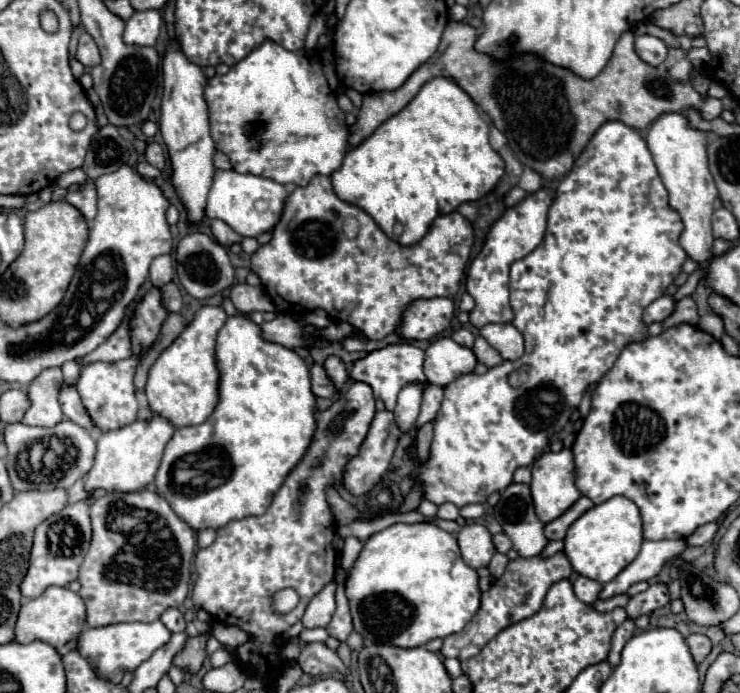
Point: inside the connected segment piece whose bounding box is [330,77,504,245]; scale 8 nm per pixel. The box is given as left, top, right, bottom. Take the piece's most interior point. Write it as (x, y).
(434, 155)

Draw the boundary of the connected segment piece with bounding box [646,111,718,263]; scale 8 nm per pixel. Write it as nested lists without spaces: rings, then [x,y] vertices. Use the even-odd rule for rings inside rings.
[[[680,111],[674,113],[662,113],[646,133],[648,149],[654,157],[654,163],[658,167],[660,179],[668,191],[670,207],[676,209],[684,221],[684,233],[680,237],[682,249],[690,255],[694,261],[706,261],[710,259],[710,247],[712,247],[712,203],[714,197],[718,197],[718,189],[714,185],[714,179],[708,171],[708,159],[706,159],[706,131],[692,129],[688,125],[688,117]]]

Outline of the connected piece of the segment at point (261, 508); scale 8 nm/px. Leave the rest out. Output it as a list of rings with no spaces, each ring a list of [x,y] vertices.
[[[236,313],[236,315],[228,317],[226,323],[224,323],[224,327],[218,331],[216,359],[218,359],[218,369],[220,369],[220,373],[222,373],[222,377],[220,377],[220,403],[216,405],[214,413],[212,413],[204,423],[200,423],[200,425],[188,425],[188,427],[178,427],[178,429],[176,429],[174,437],[170,439],[170,443],[168,443],[166,449],[164,449],[164,457],[162,457],[160,469],[158,469],[156,479],[154,479],[156,491],[172,505],[172,509],[176,511],[176,515],[178,515],[182,521],[186,521],[192,529],[198,529],[198,531],[200,531],[200,529],[220,529],[220,527],[224,527],[226,523],[230,523],[230,521],[234,521],[234,519],[244,519],[244,517],[250,517],[250,515],[262,515],[262,513],[268,509],[268,505],[270,505],[274,493],[282,487],[286,475],[288,475],[288,473],[296,467],[296,463],[304,457],[306,449],[308,449],[310,443],[312,443],[314,431],[316,431],[316,419],[314,419],[314,415],[316,415],[318,409],[316,409],[316,395],[312,393],[312,383],[310,383],[310,369],[308,369],[308,365],[304,363],[304,359],[302,359],[296,351],[292,351],[292,349],[288,349],[288,347],[284,347],[284,345],[280,345],[280,343],[266,341],[266,339],[262,337],[260,325],[256,325],[256,323],[254,323],[252,319],[248,319],[244,313]]]

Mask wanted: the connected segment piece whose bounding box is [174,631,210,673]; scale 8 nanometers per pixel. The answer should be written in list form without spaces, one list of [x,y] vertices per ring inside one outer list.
[[[210,631],[196,635],[196,637],[188,637],[184,649],[174,657],[174,665],[196,673],[206,659],[206,641],[208,639],[210,639]]]

